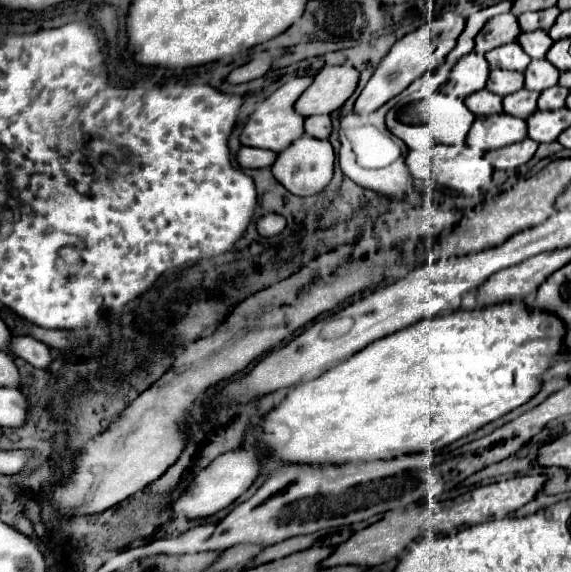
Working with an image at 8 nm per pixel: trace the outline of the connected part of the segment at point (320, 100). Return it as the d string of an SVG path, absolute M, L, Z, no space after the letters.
M325 66L313 80L313 84L295 102L299 114L331 114L341 108L345 100L355 92L359 82L359 70L353 66Z

